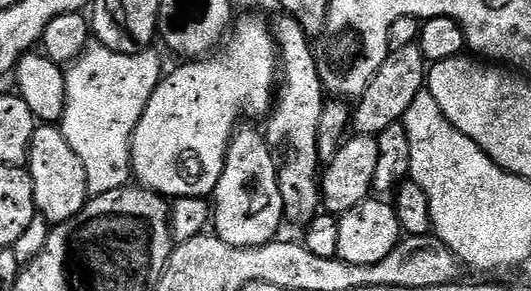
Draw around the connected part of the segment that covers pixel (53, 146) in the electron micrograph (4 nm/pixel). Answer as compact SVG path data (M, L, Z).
M47 123L35 127L30 143L28 171L34 183L37 215L51 226L76 218L76 214L84 210L87 200L91 199L84 162L80 162L76 150L68 146L68 138L64 138L61 127Z

